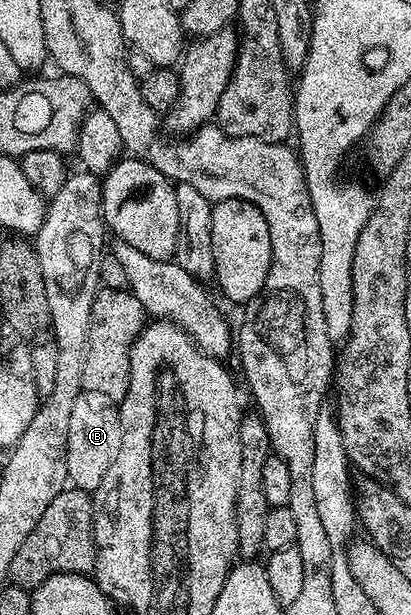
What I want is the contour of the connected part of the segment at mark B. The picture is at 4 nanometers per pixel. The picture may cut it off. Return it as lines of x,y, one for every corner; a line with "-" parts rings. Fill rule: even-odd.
83,392
76,396
76,405
68,420
68,444
66,445
66,477
79,490
93,492
100,488
108,468
116,460
122,443
122,421
118,406
109,398

